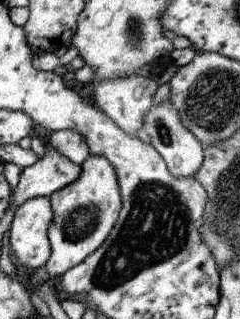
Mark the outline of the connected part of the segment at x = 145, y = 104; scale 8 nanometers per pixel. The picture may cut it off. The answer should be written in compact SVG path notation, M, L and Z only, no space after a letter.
M139 74L107 78L94 87L95 105L123 131L136 136L159 86L160 83Z

